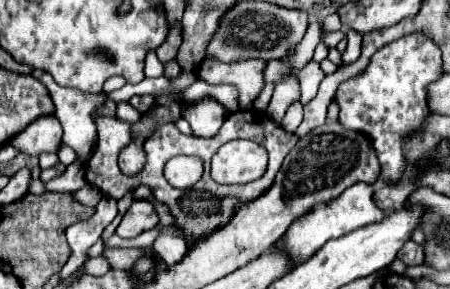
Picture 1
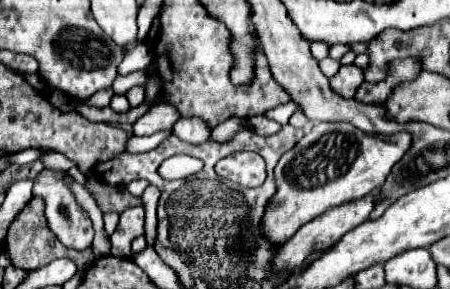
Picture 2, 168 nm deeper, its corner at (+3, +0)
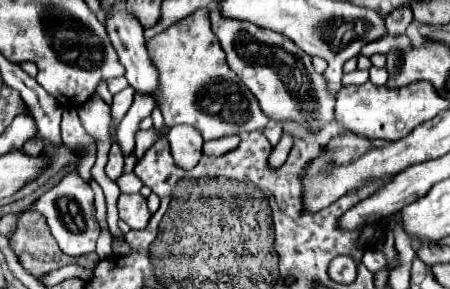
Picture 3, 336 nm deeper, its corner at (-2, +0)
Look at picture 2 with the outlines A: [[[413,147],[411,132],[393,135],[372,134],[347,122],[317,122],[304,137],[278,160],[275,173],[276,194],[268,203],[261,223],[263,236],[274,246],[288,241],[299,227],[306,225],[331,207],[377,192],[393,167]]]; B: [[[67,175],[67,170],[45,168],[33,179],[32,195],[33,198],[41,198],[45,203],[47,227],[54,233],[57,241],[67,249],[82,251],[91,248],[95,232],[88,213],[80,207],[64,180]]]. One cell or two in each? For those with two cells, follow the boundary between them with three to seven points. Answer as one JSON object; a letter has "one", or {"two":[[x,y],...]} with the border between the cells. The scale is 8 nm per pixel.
{"A":"one","B":"one"}

